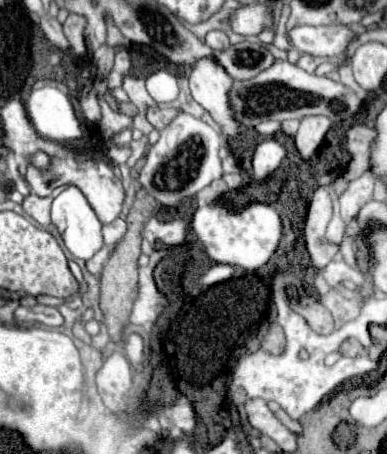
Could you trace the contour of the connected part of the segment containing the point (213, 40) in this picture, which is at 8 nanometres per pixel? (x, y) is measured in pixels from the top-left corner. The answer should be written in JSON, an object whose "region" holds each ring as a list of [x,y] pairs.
{"region":[[[220,31],[208,33],[208,35],[206,35],[206,45],[208,45],[210,49],[214,49],[214,51],[224,51],[226,47],[230,47],[226,33],[220,33]]]}

